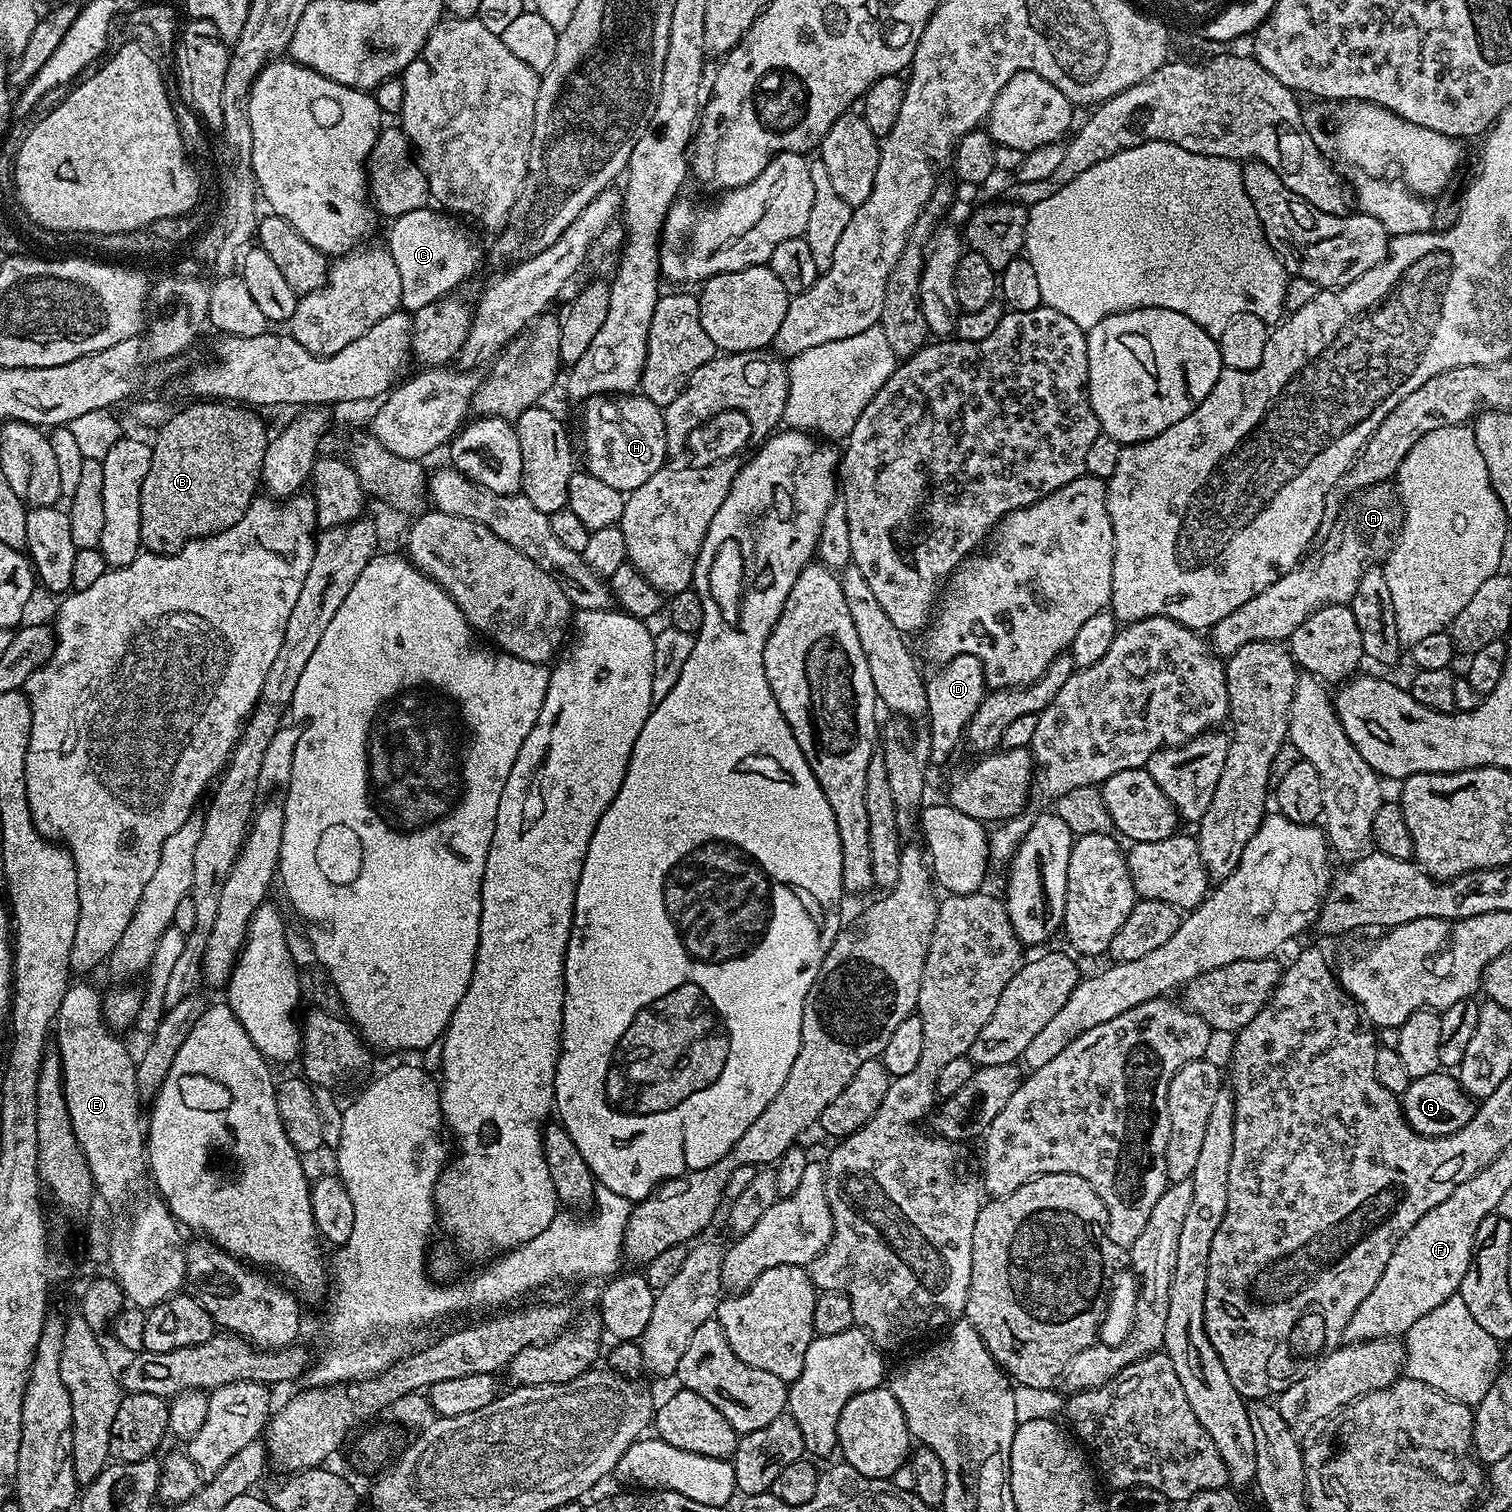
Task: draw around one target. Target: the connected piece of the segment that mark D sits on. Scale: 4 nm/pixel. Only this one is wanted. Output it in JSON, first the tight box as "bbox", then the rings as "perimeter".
{"bbox":[927,655,988,763],"perimeter":[[[958,655],[927,675],[928,756],[932,763],[946,763],[963,741],[964,729],[988,693],[984,667],[974,655]]]}

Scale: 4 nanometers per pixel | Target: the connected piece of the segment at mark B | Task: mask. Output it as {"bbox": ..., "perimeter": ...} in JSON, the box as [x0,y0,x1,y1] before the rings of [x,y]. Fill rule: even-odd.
{"bbox":[140,398,270,556],"perimeter":[[[211,398],[192,403],[196,404],[181,412],[173,411],[155,433],[156,440],[151,441],[150,470],[146,470],[140,491],[140,542],[147,551],[158,556],[167,556],[192,540],[200,540],[203,536],[212,536],[234,526],[234,522],[238,522],[252,501],[257,499],[256,487],[259,489],[262,484],[260,471],[266,458],[270,432],[252,413],[255,411],[236,402],[217,402]]]}

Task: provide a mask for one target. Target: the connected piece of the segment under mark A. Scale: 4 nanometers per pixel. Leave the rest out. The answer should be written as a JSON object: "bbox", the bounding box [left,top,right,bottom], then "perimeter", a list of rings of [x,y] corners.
{"bbox":[1210,482,1404,658],"perimeter":[[[1392,482],[1375,484],[1369,488],[1364,488],[1347,501],[1342,513],[1342,525],[1344,524],[1344,541],[1337,548],[1332,548],[1329,552],[1324,552],[1321,556],[1305,559],[1296,565],[1294,570],[1287,572],[1281,580],[1274,582],[1274,586],[1266,586],[1262,594],[1254,594],[1250,602],[1238,606],[1234,614],[1228,614],[1210,629],[1210,643],[1212,651],[1221,658],[1227,658],[1234,654],[1234,650],[1242,650],[1246,642],[1270,642],[1278,640],[1281,642],[1291,641],[1294,630],[1310,618],[1318,610],[1326,606],[1335,604],[1348,604],[1358,590],[1358,584],[1362,582],[1362,576],[1369,568],[1387,561],[1389,552],[1392,551],[1400,534],[1400,529],[1404,526],[1404,501],[1400,499],[1397,485]]]}

